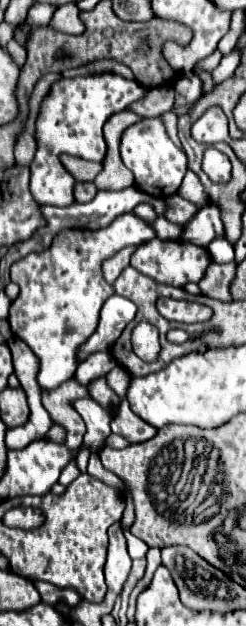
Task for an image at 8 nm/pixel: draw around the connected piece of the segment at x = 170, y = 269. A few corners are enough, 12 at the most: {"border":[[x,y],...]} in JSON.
{"border":[[150,239],[130,265],[158,283],[184,287],[202,279],[210,253]]}

